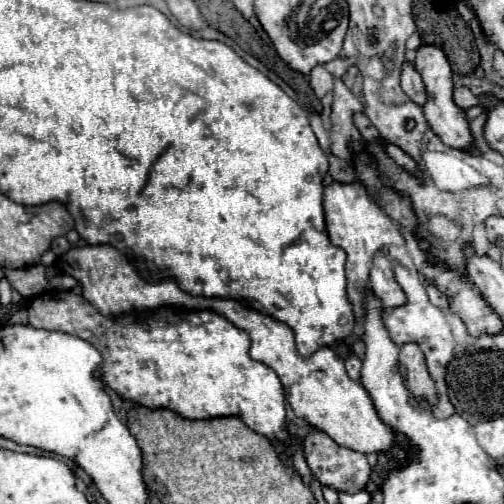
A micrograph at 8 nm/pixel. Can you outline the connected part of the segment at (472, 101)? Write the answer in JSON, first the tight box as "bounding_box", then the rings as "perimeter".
{"bounding_box":[453,86,479,110],"perimeter":[[[467,86],[455,88],[453,98],[455,98],[455,104],[457,104],[459,108],[463,108],[463,110],[467,110],[467,108],[471,108],[471,106],[475,106],[475,104],[479,102],[479,98],[477,98]]]}

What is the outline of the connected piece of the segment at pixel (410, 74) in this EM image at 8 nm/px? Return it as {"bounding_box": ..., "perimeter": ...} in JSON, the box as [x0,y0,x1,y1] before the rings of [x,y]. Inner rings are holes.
{"bounding_box":[401,62,427,106],"perimeter":[[[409,62],[403,64],[401,88],[403,88],[403,92],[411,98],[413,104],[417,104],[417,106],[425,106],[425,104],[427,104],[427,94],[425,94],[425,88],[423,88],[423,80],[421,80],[421,76],[415,72],[413,64],[409,64]]]}

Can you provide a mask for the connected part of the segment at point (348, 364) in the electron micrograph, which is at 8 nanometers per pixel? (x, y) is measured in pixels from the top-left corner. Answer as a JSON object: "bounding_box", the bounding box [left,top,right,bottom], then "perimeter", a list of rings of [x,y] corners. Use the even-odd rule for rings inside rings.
{"bounding_box":[345,354,361,380],"perimeter":[[[351,354],[347,360],[345,360],[345,368],[347,368],[347,374],[353,378],[353,380],[359,380],[359,370],[361,370],[361,360]]]}

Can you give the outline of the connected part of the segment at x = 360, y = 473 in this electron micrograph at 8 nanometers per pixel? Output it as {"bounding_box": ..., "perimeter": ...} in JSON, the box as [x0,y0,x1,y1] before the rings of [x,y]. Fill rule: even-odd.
{"bounding_box":[303,430,371,494],"perimeter":[[[311,430],[305,440],[303,440],[303,454],[307,460],[307,466],[313,472],[313,478],[321,484],[321,486],[329,486],[337,492],[347,492],[347,494],[357,494],[359,490],[363,490],[369,482],[369,474],[371,468],[367,464],[365,454],[353,452],[349,448],[341,448],[339,444],[335,444],[325,432],[319,430]]]}

